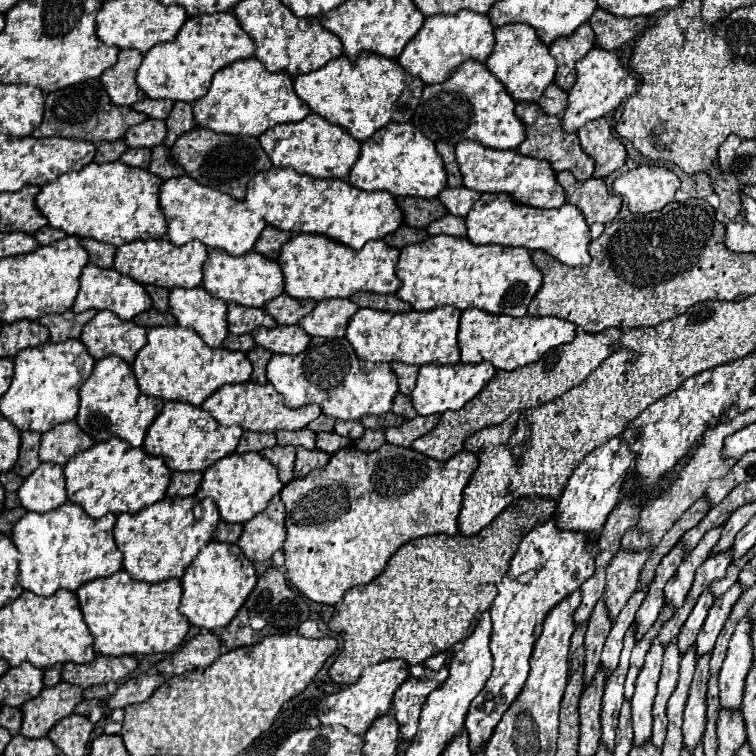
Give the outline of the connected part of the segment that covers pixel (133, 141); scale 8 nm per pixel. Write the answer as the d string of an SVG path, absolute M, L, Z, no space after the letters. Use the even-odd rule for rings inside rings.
M149 118L143 124L129 128L129 132L125 134L125 142L129 148L153 148L163 144L165 136L167 136L165 120Z

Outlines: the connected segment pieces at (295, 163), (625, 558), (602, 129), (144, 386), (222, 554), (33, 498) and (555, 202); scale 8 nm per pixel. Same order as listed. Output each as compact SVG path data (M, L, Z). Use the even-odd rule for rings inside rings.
M309 114L301 122L277 124L259 138L263 150L277 168L293 168L299 174L313 178L347 178L355 160L359 158L361 144L337 124L329 124L317 114Z
M619 550L609 562L605 572L607 582L605 582L603 600L611 620L617 620L619 612L625 608L625 604L637 590L637 578L647 558L649 558L649 552Z
M597 118L577 130L583 150L595 158L595 178L607 178L625 164L625 148L611 132L611 118Z
M163 326L147 332L147 344L139 350L133 372L137 376L139 390L147 396L163 400L181 400L201 406L223 384L239 384L251 378L253 366L245 352L233 352L227 348L209 348L193 328Z
M209 542L181 578L183 598L179 610L183 612L183 616L187 616L187 620L193 626L207 630L225 628L235 618L239 608L245 604L255 584L257 584L257 574L253 562L245 558L245 554L237 544Z
M43 462L19 488L19 500L27 510L49 512L67 502L63 468Z
M461 140L455 146L457 162L463 174L463 184L477 192L509 192L513 200L535 208L559 208L567 202L565 190L557 182L557 174L549 160L529 158L517 150L493 150L479 142Z

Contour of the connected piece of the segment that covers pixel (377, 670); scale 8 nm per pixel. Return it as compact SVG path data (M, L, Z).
M399 658L369 666L353 686L323 698L317 706L317 716L323 726L345 726L347 730L363 736L363 732L367 732L367 728L379 716L385 716L393 708L393 696L407 678L409 678L409 664Z

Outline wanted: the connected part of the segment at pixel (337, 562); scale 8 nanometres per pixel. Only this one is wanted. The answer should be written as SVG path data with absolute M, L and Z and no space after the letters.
M389 442L375 452L361 452L355 446L339 450L331 456L329 466L311 472L305 478L295 478L281 490L281 500L287 510L287 540L283 550L289 582L313 602L337 604L347 590L375 580L387 568L389 558L413 538L427 534L459 534L457 516L461 510L463 488L469 484L477 466L477 454L467 450L447 462L433 460L413 448Z

